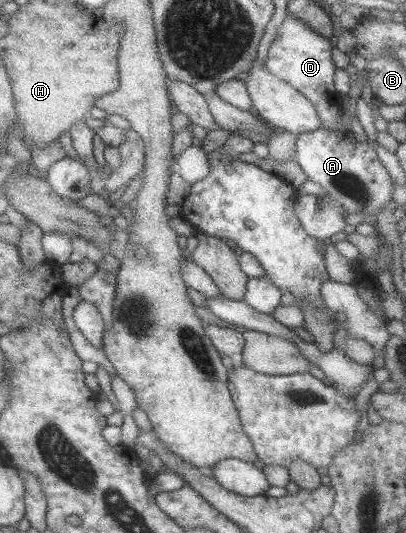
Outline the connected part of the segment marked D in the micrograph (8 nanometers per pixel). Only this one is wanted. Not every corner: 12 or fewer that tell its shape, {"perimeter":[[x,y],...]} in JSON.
{"perimeter":[[287,16],[268,49],[271,75],[313,103],[325,127],[344,96],[330,38]]}

